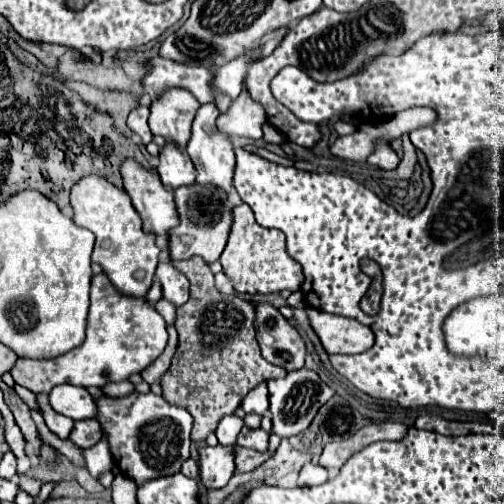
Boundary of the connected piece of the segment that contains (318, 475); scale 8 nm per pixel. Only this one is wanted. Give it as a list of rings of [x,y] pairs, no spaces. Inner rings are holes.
[[[307,463],[299,473],[299,487],[313,487],[327,481],[327,469]]]

